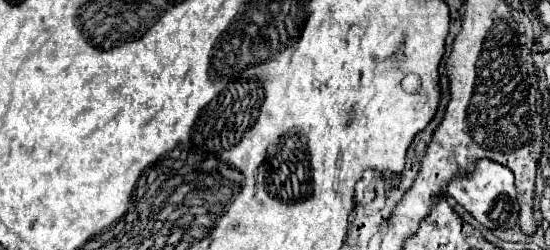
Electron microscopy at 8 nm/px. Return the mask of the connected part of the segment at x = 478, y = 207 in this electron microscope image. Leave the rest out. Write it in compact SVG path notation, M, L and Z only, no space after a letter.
M477 161L471 173L461 173L453 181L449 181L447 195L451 195L459 205L463 205L487 229L511 229L519 219L513 173L505 165L499 165L495 161Z

